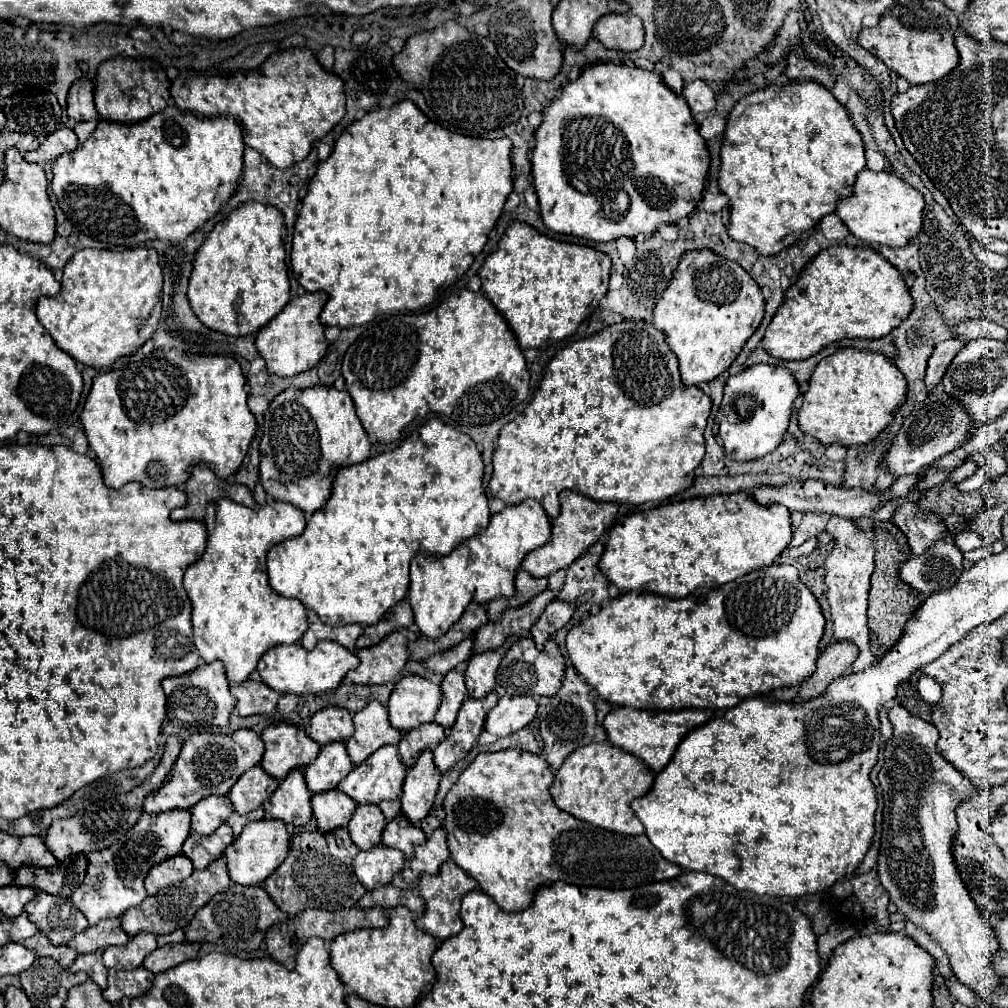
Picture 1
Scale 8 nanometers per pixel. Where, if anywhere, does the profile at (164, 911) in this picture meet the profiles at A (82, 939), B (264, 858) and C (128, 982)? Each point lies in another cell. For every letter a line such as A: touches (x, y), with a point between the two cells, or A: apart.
A: touches (123, 929)
B: touches (227, 869)
C: apart

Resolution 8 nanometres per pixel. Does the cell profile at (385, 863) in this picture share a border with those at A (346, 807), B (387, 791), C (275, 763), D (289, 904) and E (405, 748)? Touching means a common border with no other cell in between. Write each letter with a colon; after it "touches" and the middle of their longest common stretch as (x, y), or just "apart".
A: apart
B: apart
C: apart
D: touches (354, 872)
E: apart

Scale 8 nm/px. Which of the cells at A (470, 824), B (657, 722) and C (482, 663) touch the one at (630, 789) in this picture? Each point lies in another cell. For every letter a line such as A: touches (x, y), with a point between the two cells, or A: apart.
A: touches (582, 819)
B: touches (632, 754)
C: apart

